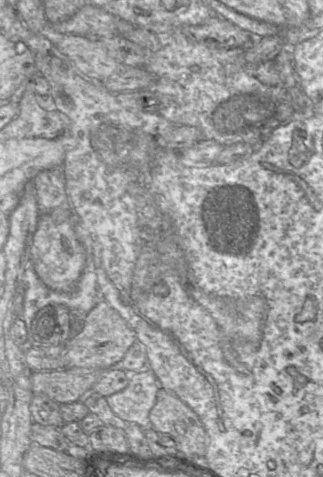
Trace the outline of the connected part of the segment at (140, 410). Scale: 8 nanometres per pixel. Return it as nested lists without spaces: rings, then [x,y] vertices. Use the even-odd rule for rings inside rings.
[[[151,370],[132,375],[127,387],[106,397],[112,411],[127,423],[136,423],[143,430],[152,428],[149,413],[154,406],[160,385]]]

